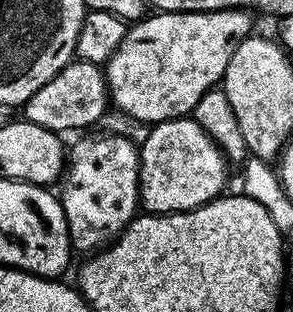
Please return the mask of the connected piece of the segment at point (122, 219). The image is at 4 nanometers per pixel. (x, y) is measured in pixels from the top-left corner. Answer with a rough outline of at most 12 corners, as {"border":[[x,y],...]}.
{"border":[[80,136],[60,206],[71,249],[95,252],[137,217],[140,151]]}

